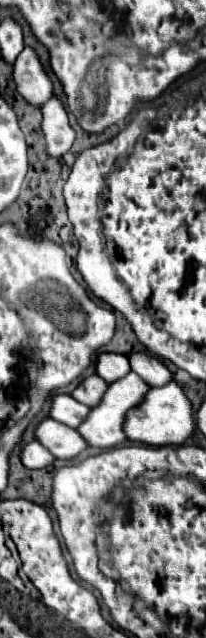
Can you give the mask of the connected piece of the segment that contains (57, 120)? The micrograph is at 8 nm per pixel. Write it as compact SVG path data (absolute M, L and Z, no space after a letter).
M52 96L44 106L42 106L42 132L46 140L46 152L52 158L58 158L66 154L76 138L76 132L68 124L68 114L64 110L64 104Z

